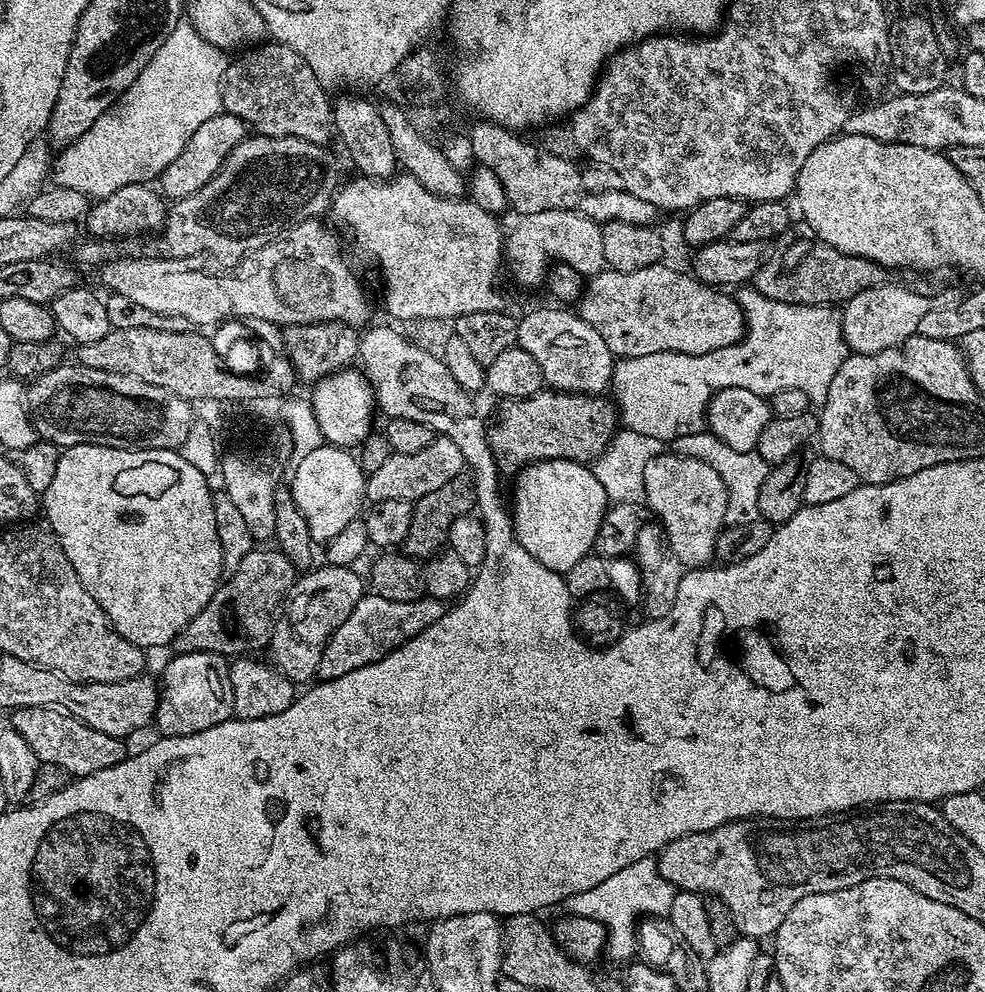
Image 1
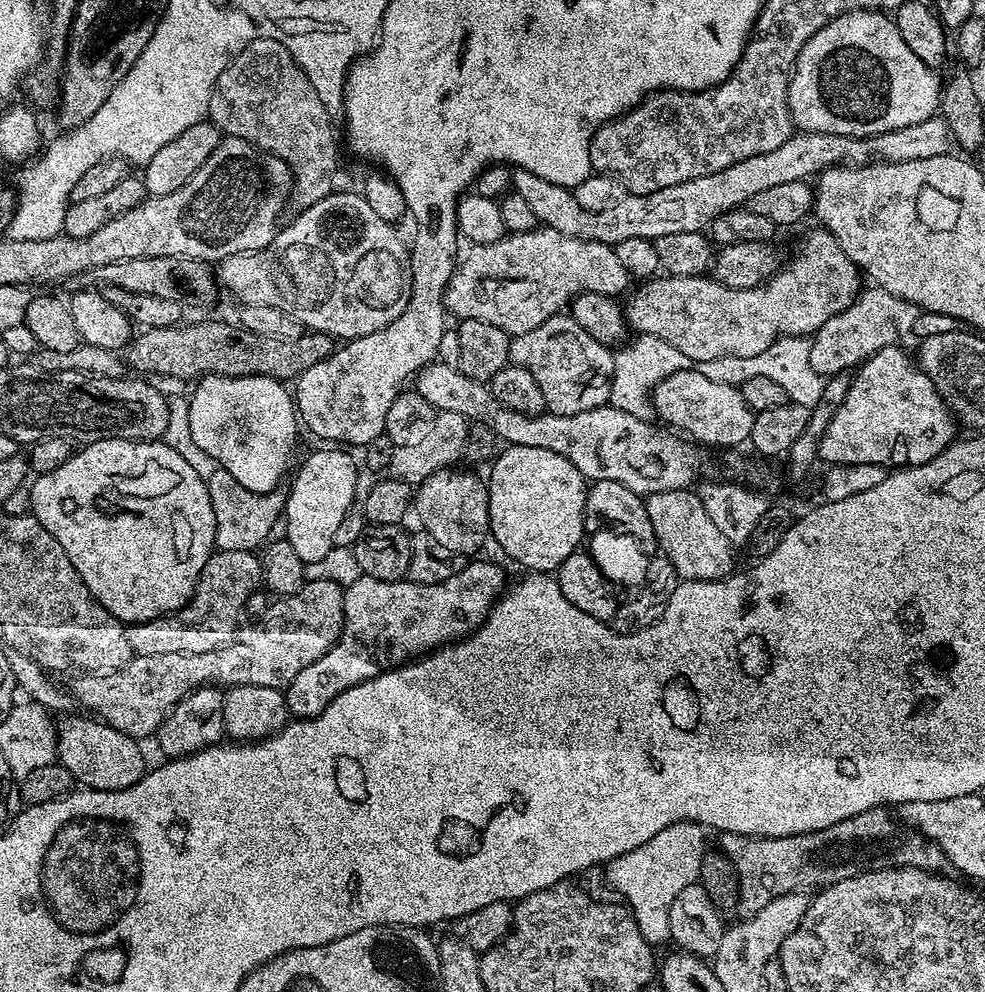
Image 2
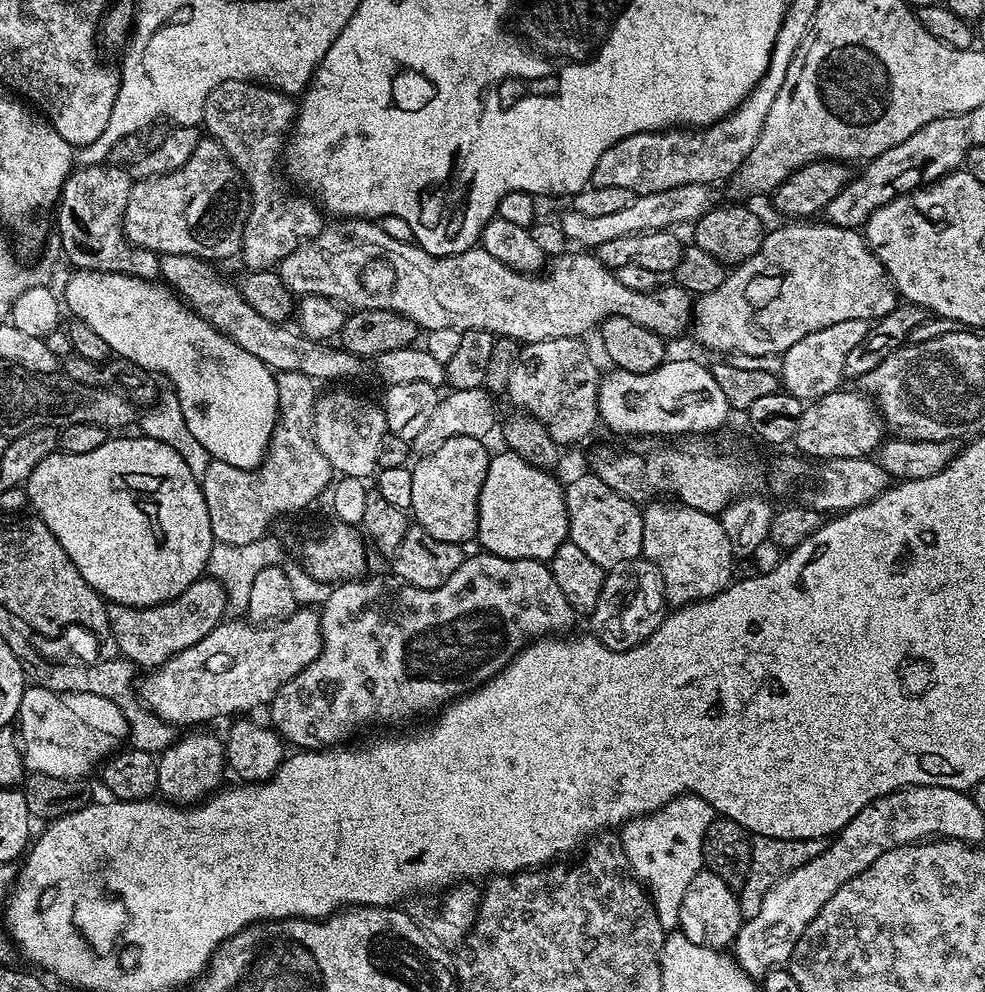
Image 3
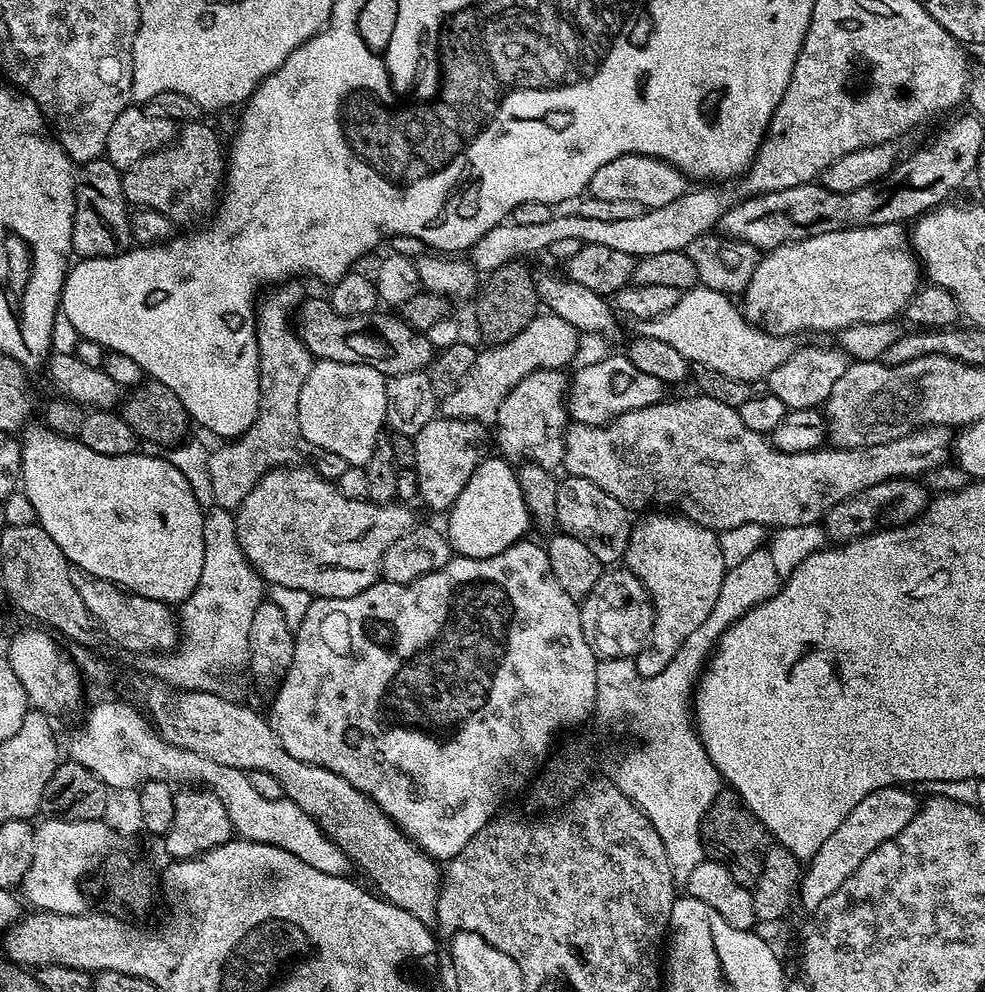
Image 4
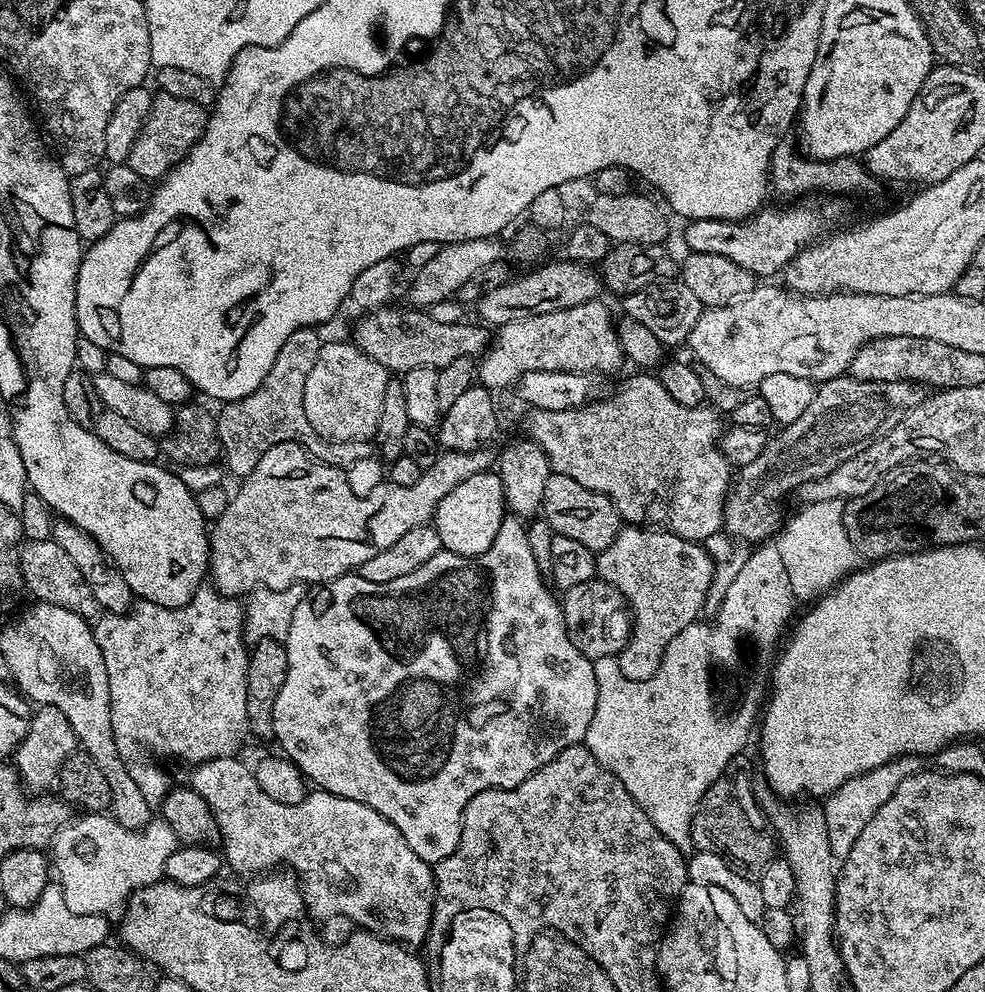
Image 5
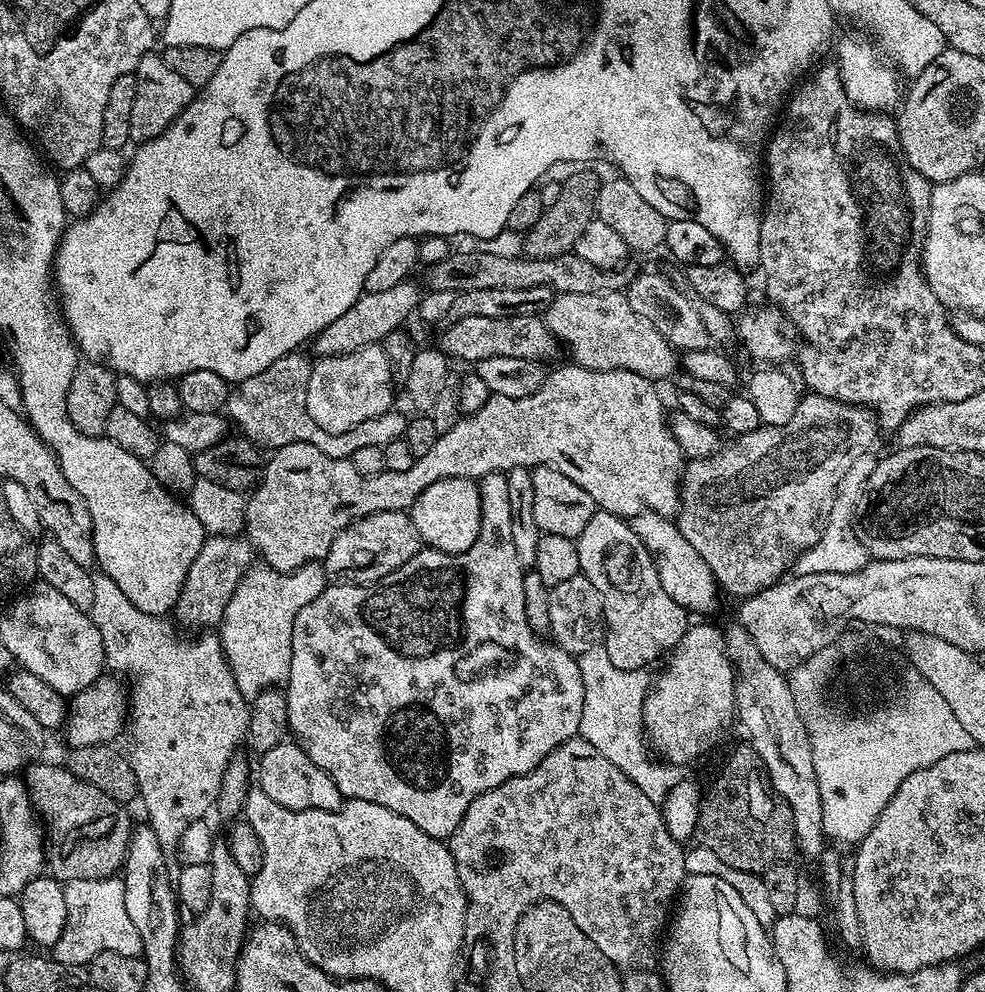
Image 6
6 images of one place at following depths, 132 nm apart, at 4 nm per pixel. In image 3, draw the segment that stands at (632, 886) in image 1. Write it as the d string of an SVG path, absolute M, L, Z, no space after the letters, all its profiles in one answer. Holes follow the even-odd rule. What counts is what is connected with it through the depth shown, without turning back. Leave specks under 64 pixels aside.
M685 794L649 816L634 817L619 829L632 875L646 889L658 914L658 922L666 930L679 925L682 894L686 894L686 886L690 886L694 874L704 868L704 839L713 819L712 808L702 797Z

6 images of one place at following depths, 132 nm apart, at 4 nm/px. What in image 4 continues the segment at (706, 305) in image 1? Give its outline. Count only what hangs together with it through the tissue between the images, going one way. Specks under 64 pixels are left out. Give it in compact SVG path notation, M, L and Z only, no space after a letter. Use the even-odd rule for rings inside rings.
M887 224L886 226L866 226L865 228L851 228L850 230L834 230L830 234L818 234L807 236L796 244L783 244L777 248L765 251L758 262L758 270L754 270L754 278L744 287L742 293L742 311L747 320L772 333L773 336L791 337L791 332L800 332L803 328L809 328L812 332L833 332L839 333L845 328L855 324L886 324L893 318L899 317L904 308L910 302L910 298L916 289L922 284L922 268L915 255L910 251L909 241L906 239L906 232L901 225Z

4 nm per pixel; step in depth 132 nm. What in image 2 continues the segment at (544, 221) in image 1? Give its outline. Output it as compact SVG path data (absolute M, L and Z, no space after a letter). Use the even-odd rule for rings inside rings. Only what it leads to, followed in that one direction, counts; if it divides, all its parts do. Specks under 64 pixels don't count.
M538 226L529 232L514 232L496 242L477 244L468 250L465 256L463 253L448 280L448 288L444 292L445 309L451 315L453 312L457 321L490 322L490 326L498 326L498 330L507 332L509 337L526 334L526 330L535 330L542 326L542 322L561 315L573 299L583 292L616 298L621 295L619 292L627 293L630 288L629 274L618 259L613 245L570 238L570 234L558 234L558 230L553 228Z

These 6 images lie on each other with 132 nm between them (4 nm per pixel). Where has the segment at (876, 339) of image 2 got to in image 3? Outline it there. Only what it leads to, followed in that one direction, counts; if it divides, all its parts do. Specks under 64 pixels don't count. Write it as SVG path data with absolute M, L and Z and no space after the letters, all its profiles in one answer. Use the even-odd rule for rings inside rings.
M851 320L850 322L834 322L834 326L826 326L826 330L818 330L814 334L806 334L799 342L794 342L780 356L780 383L783 391L794 398L811 402L826 394L837 391L844 380L846 354L866 338L870 324L867 320Z

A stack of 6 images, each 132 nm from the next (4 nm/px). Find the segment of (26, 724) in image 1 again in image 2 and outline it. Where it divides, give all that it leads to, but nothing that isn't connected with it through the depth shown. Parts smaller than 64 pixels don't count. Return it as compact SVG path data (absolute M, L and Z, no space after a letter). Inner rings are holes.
M65 715L56 729L56 760L70 770L73 781L85 789L111 792L126 790L138 783L146 771L141 741L122 734L122 730L114 730L99 718L76 715Z

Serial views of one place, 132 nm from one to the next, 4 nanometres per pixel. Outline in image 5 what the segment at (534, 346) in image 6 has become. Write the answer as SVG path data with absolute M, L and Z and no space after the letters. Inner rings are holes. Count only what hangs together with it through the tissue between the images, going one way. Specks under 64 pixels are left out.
M392 307L377 308L361 315L364 317L357 322L356 329L352 332L353 337L351 336L356 347L361 348L367 356L372 356L374 362L378 362L388 369L389 373L403 374L409 372L412 368L434 368L439 370L450 366L450 362L454 362L458 358L480 358L483 357L490 343L489 329L479 323L476 323L477 325L468 324L469 322L443 324L442 322L434 322L434 318L427 311L411 310L412 312L407 312L404 308Z

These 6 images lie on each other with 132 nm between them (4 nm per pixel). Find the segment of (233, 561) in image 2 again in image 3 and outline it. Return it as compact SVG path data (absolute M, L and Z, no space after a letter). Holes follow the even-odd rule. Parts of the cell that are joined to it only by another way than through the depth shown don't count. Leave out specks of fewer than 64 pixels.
M201 578L182 590L177 600L168 600L165 604L135 608L109 603L108 625L114 642L118 642L120 656L141 669L151 670L165 664L174 654L194 646L194 642L202 642L202 638L225 619L227 606L228 595L222 590L220 581Z

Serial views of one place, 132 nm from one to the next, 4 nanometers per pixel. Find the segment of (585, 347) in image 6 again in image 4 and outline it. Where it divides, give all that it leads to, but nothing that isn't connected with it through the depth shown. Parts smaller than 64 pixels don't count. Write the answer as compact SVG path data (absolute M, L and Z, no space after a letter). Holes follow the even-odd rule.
M537 314L520 333L501 344L484 346L477 351L474 366L462 378L459 388L443 397L438 404L441 417L450 419L495 421L498 406L531 372L540 368L567 369L580 348L581 333L570 322L553 314Z

